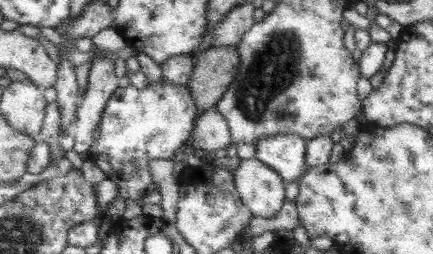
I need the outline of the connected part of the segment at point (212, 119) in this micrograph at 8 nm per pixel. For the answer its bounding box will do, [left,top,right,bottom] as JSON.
[189,110,232,152]

